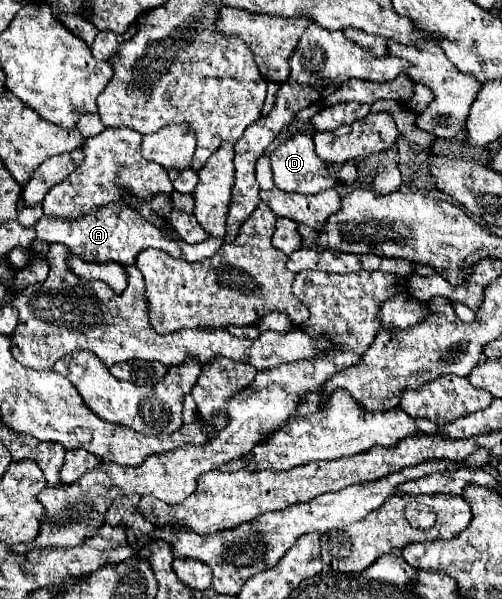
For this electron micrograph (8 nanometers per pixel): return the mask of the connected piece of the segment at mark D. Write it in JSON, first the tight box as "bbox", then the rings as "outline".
{"bbox":[270,133,338,195],"outline":[[[296,133],[288,141],[280,143],[274,153],[270,155],[272,163],[272,175],[274,175],[274,185],[282,191],[288,193],[300,193],[300,195],[316,195],[320,191],[326,191],[338,183],[338,173],[332,165],[324,163],[316,151],[314,151],[314,141],[312,135],[308,133]]]}

